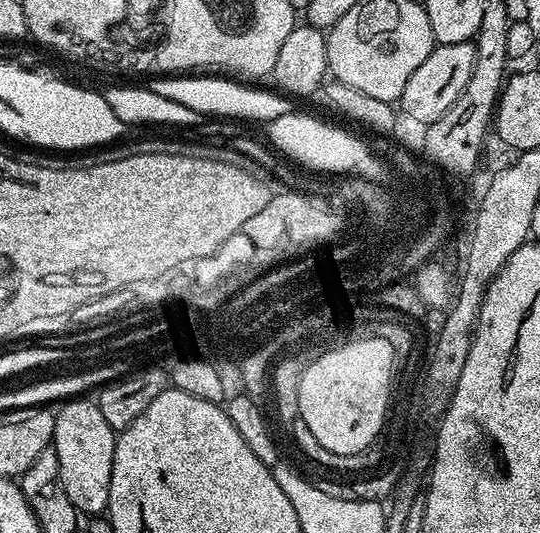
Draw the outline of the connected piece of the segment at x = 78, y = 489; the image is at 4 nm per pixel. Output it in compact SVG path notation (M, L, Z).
M70 399L57 406L52 447L60 463L60 483L72 507L82 515L102 515L108 503L116 431L108 427L108 419L100 415L97 400L84 400L88 399Z

